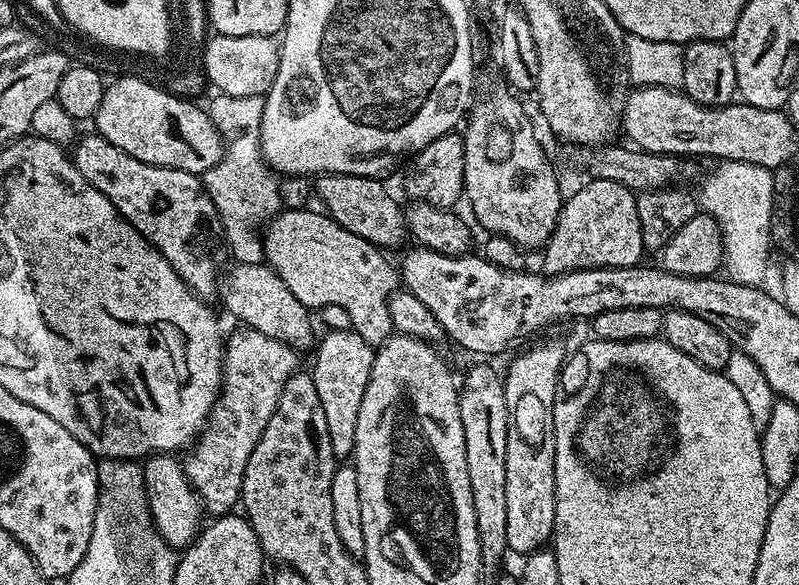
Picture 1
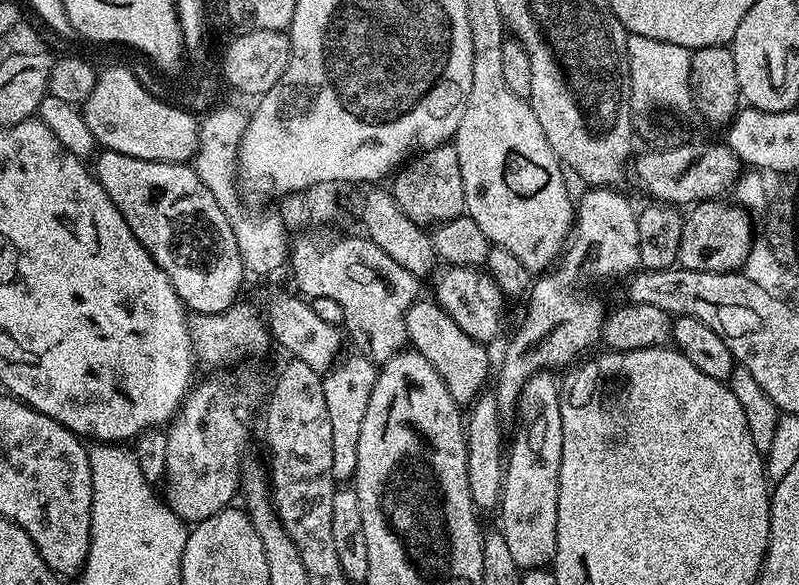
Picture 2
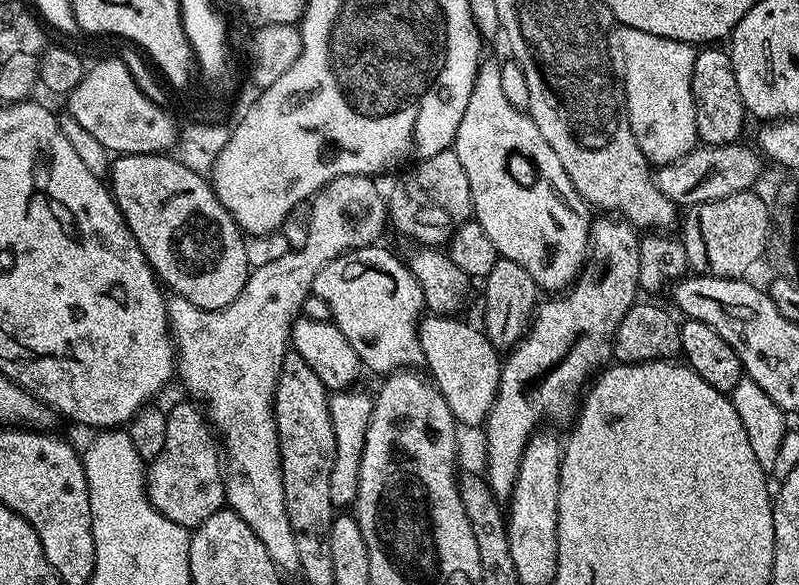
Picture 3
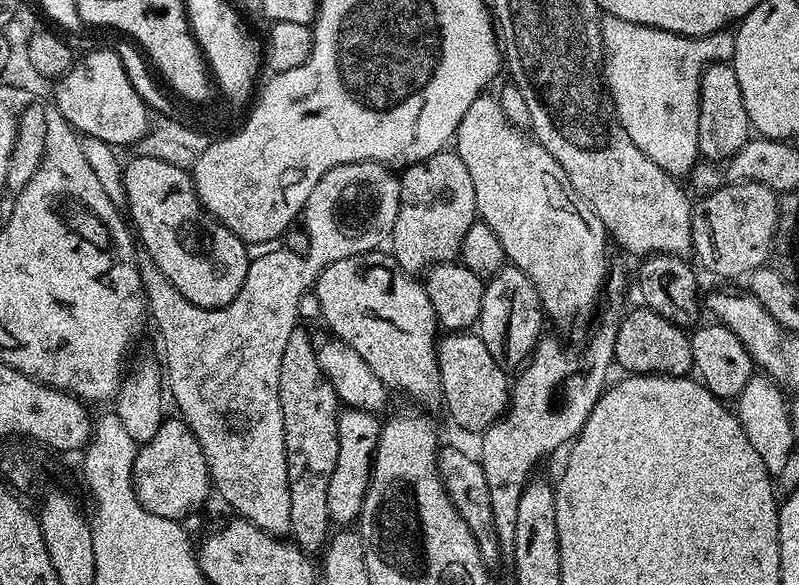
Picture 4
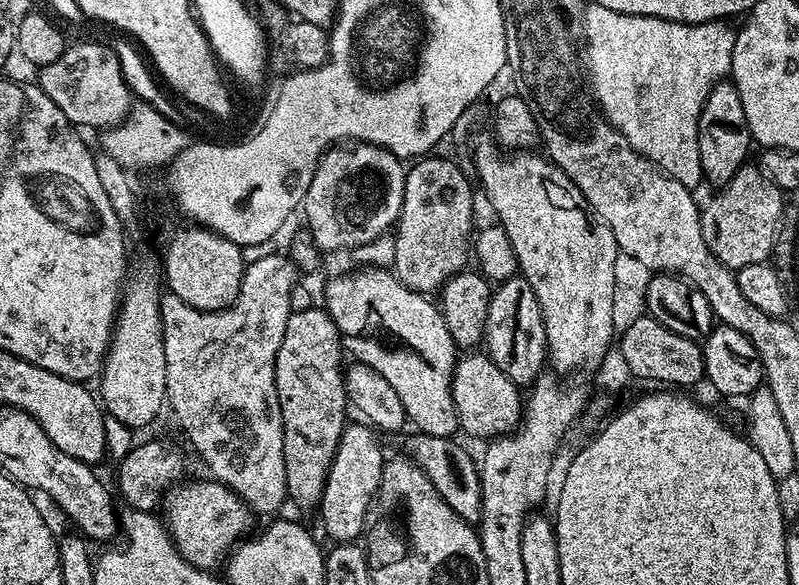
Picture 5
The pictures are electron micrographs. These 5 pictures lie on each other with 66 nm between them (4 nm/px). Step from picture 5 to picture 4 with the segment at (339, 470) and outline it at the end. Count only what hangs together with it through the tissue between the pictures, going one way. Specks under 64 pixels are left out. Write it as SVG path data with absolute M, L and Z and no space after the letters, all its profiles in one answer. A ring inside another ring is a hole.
M345 407L336 417L338 422L338 462L334 462L334 474L330 474L330 486L326 490L326 510L333 525L348 526L359 521L360 511L372 480L372 462L377 459L376 447L382 444L380 429L382 420L377 413L364 408Z

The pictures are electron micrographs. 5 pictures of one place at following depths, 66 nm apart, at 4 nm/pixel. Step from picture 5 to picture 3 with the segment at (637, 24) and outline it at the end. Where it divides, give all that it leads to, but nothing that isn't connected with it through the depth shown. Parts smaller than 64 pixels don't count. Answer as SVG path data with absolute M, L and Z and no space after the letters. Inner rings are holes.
M623 26L615 30L617 32L611 37L610 48L615 63L616 60L620 63L618 80L622 85L624 110L628 114L630 130L649 165L678 162L698 144L696 99L692 93L697 49L674 38L646 34L646 30Z

